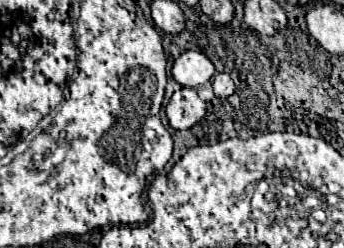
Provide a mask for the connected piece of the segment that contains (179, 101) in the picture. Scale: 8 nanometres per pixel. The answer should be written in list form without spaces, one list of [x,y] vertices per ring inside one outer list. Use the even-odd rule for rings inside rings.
[[[187,87],[177,89],[165,107],[169,125],[179,131],[193,127],[197,121],[205,117],[205,113],[207,113],[205,101],[199,99],[195,89],[187,89]]]

